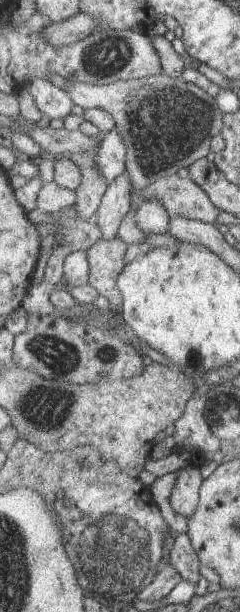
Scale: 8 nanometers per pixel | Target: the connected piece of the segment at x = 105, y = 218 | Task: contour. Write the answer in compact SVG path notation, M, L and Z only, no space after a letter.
M127 172L117 176L107 187L96 214L100 234L107 239L118 234L124 216L130 212L130 194L132 182Z

